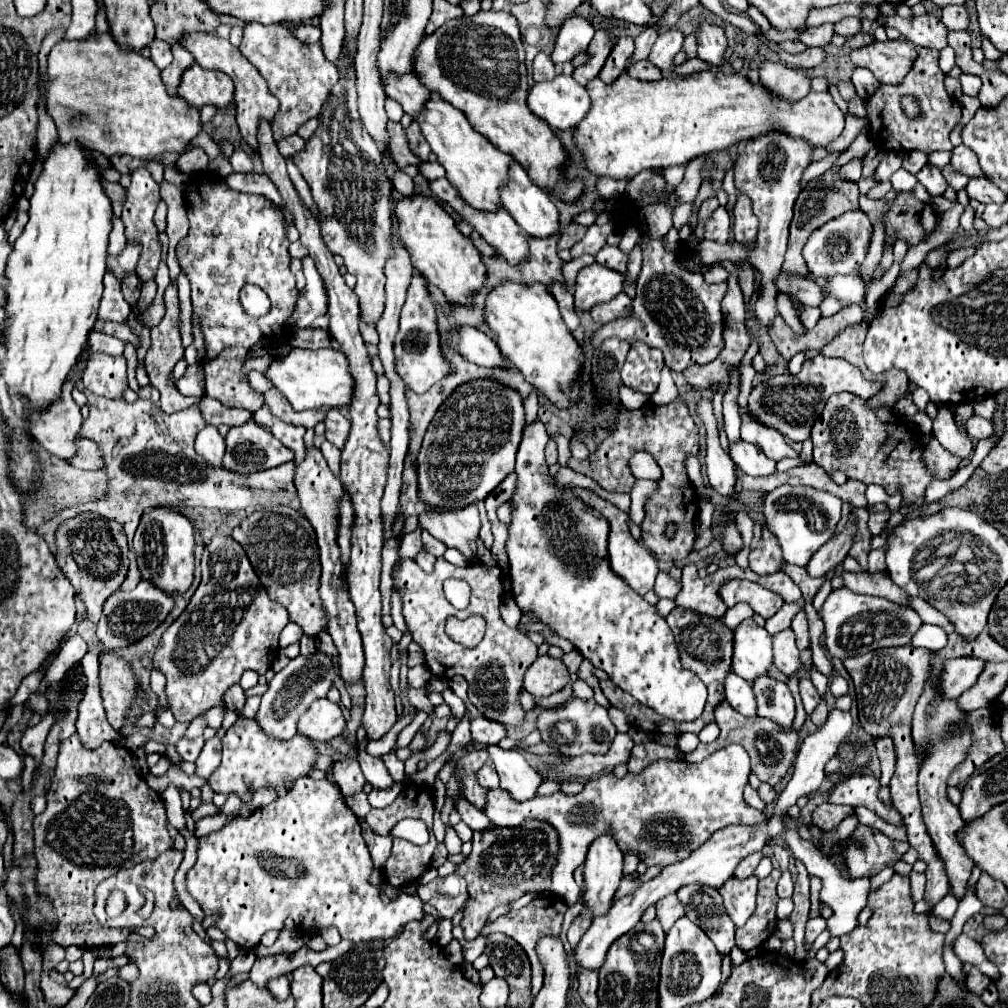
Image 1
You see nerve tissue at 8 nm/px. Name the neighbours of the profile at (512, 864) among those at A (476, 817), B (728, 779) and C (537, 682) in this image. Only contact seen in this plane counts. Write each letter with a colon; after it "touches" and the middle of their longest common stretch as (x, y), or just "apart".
A: touches (486, 832)
B: touches (555, 836)
C: apart

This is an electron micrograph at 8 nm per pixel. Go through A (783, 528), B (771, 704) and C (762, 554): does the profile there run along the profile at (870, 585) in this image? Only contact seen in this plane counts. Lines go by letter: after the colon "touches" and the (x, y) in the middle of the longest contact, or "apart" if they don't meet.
A: apart
B: apart
C: apart

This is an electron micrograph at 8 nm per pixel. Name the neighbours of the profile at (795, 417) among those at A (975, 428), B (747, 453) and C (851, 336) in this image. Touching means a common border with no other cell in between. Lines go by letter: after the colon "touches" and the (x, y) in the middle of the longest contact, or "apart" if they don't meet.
A: apart
B: apart
C: touches (849, 363)

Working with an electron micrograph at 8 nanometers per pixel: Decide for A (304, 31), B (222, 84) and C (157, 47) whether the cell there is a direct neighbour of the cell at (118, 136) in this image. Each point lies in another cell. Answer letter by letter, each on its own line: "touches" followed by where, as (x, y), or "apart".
A: apart
B: touches (186, 102)
C: touches (154, 64)

